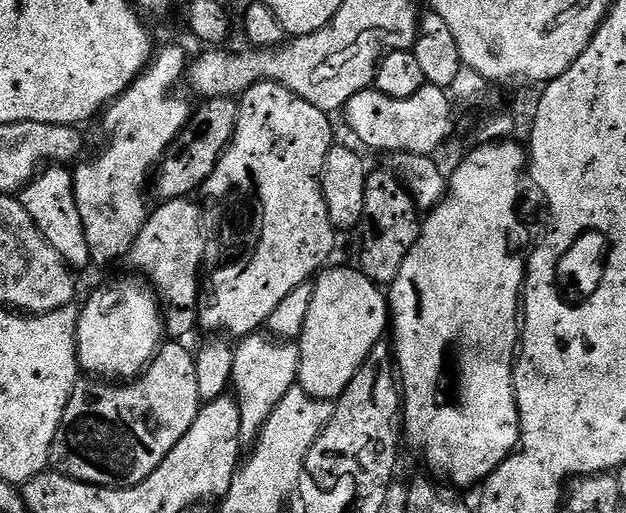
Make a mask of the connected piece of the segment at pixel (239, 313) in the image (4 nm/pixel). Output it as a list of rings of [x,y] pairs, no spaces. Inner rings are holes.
[[[263,80],[255,84],[249,92],[239,97],[241,107],[240,117],[236,123],[236,129],[232,135],[232,142],[222,154],[214,174],[204,183],[202,189],[202,215],[206,221],[206,235],[204,238],[203,272],[200,281],[200,318],[198,321],[201,329],[212,332],[208,334],[223,334],[225,337],[243,338],[259,333],[265,327],[274,314],[274,310],[286,299],[298,286],[309,283],[329,263],[332,251],[336,248],[337,229],[332,227],[330,214],[326,210],[326,198],[324,197],[324,163],[328,157],[328,151],[334,147],[332,140],[332,124],[329,113],[310,106],[298,94],[294,94],[286,86],[276,84],[272,80]]]

